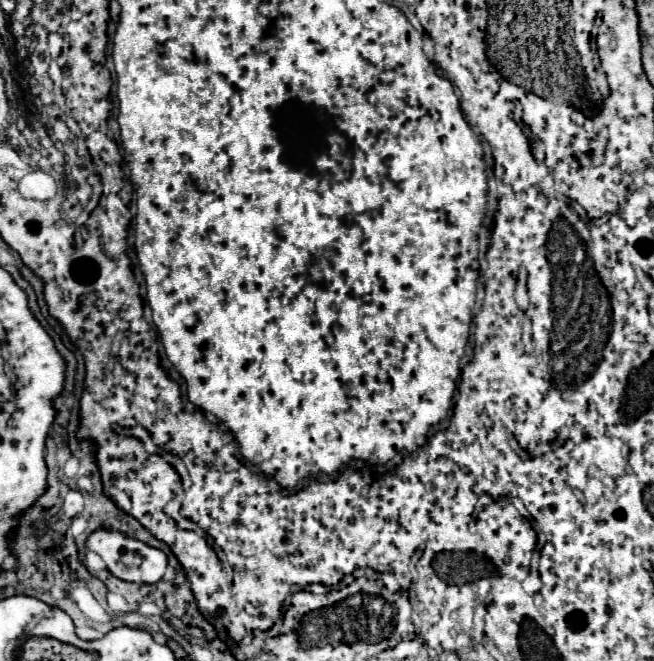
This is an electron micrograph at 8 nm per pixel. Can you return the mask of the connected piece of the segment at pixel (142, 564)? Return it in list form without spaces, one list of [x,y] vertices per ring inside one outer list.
[[[100,528],[96,532],[90,534],[88,542],[86,542],[88,550],[100,554],[106,562],[106,568],[118,576],[120,580],[126,580],[126,582],[136,582],[136,584],[154,584],[158,580],[162,580],[164,572],[166,572],[166,566],[168,566],[168,558],[162,550],[158,548],[152,548],[140,540],[134,540],[134,538],[128,538],[126,534],[122,532],[112,532],[112,530],[106,530],[106,528]]]

